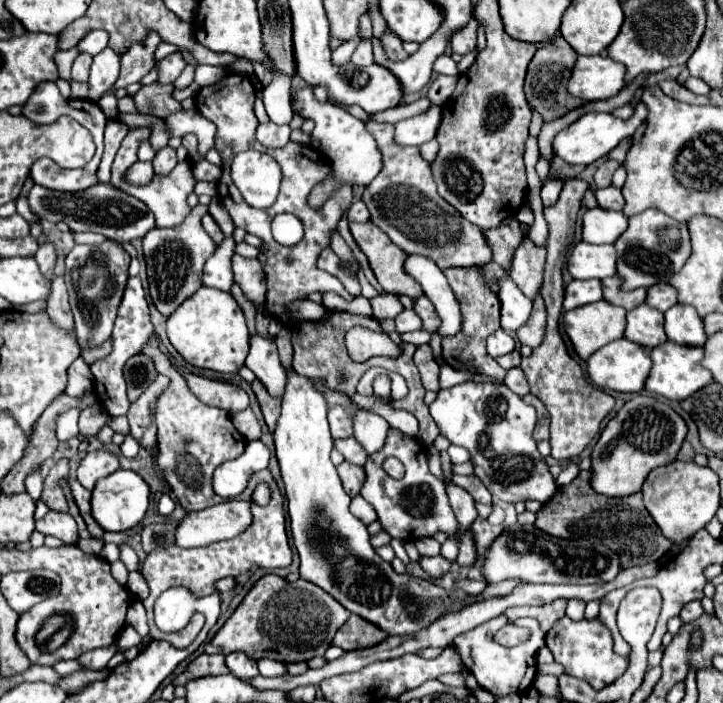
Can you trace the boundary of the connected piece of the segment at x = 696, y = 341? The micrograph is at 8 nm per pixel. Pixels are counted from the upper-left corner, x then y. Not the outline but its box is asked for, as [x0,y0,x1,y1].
[665,305,707,347]

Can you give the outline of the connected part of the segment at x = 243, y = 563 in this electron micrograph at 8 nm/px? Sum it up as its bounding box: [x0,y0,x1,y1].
[141,471,293,649]

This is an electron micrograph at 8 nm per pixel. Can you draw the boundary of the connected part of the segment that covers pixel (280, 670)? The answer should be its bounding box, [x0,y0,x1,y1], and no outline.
[257,658,287,677]

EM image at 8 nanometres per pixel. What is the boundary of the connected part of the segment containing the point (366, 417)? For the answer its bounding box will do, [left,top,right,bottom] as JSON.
[353,411,389,455]

